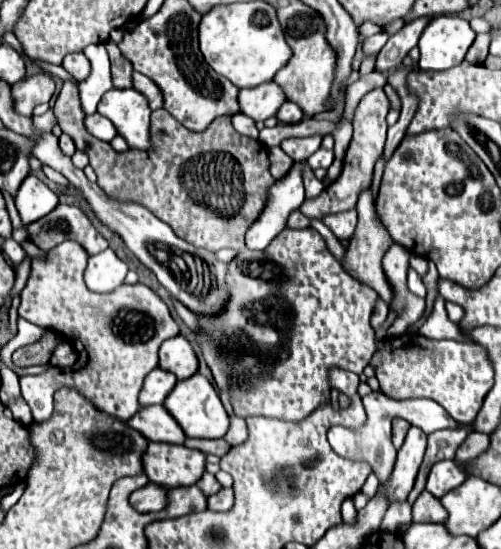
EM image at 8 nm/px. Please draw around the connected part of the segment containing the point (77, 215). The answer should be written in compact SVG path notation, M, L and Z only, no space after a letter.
M60 203L48 217L28 225L30 241L42 251L50 251L62 241L78 241L90 255L96 255L108 247L108 241L96 231L88 215L80 207Z

